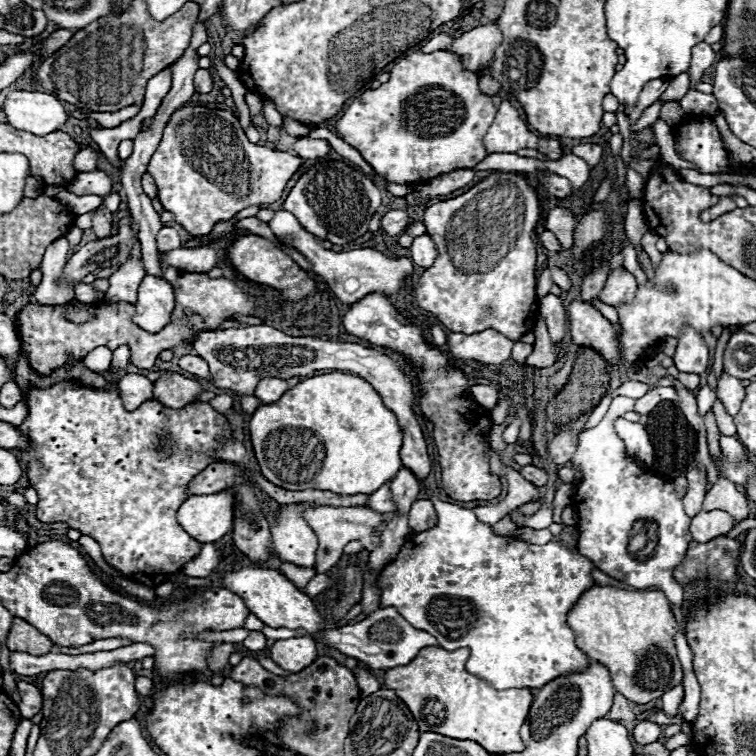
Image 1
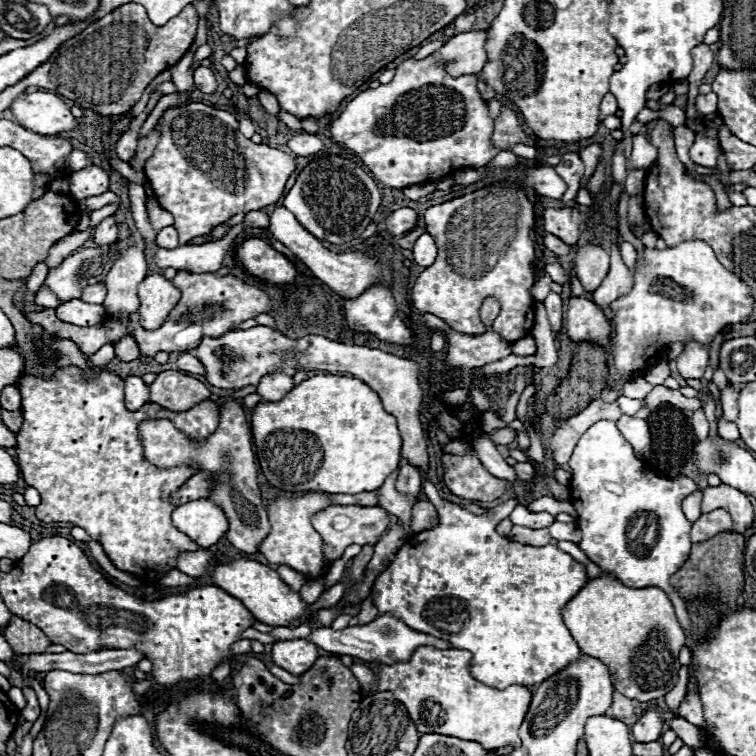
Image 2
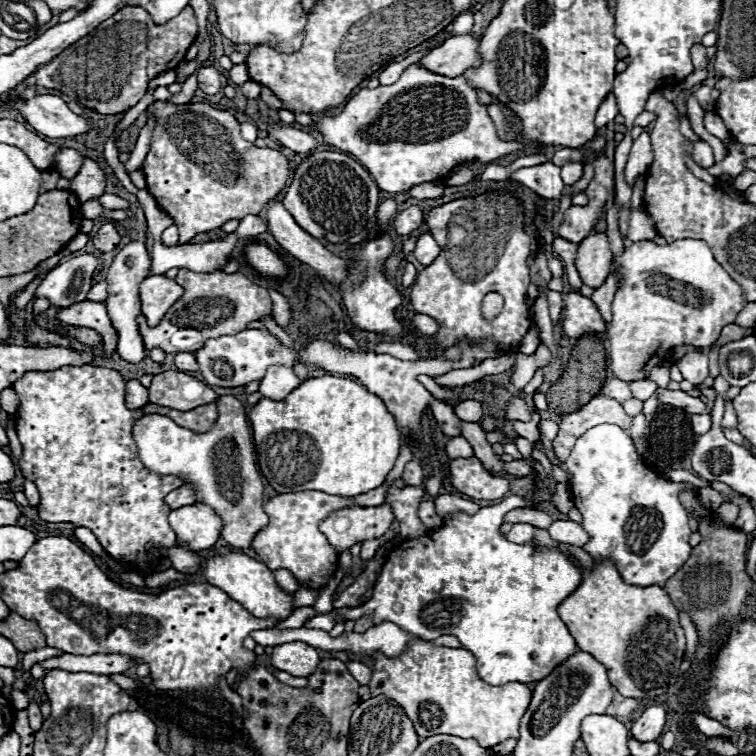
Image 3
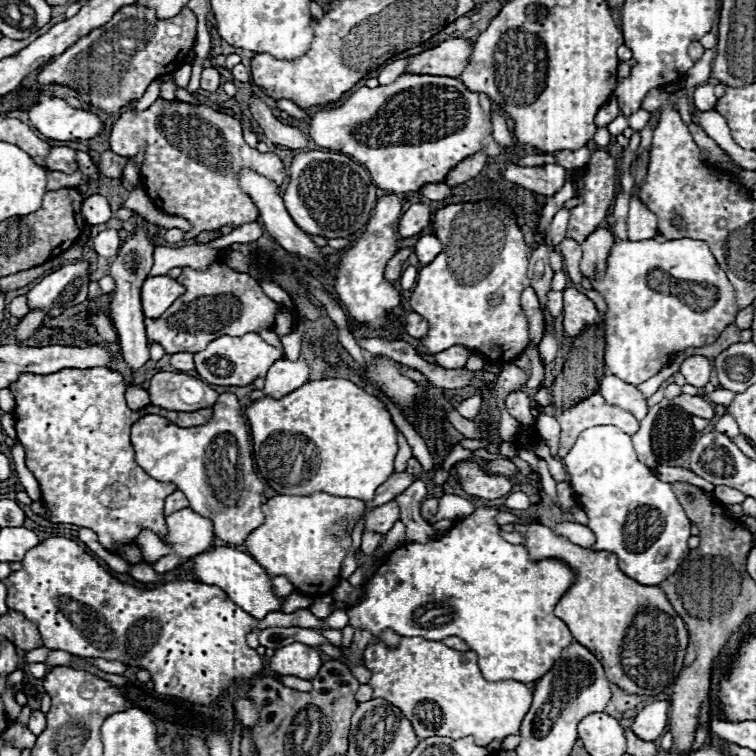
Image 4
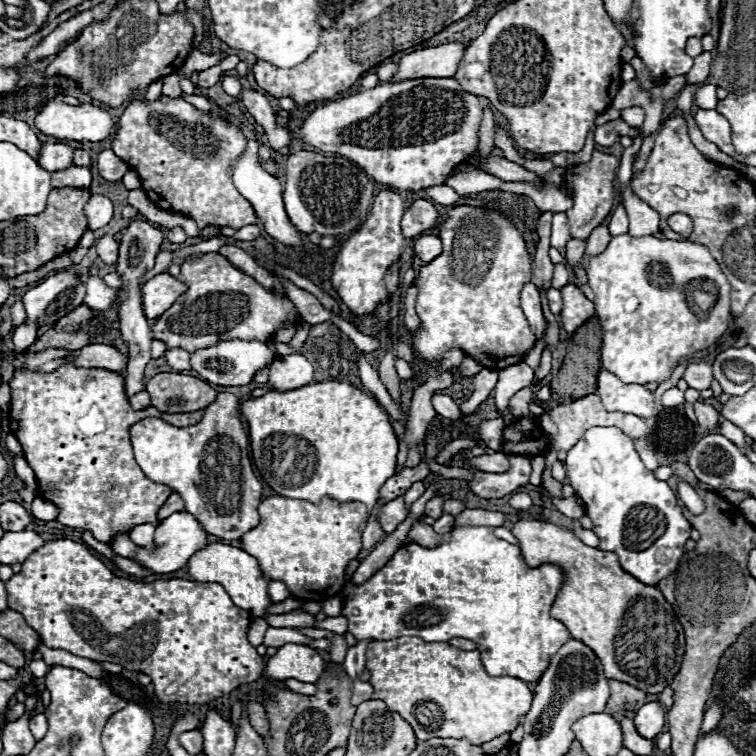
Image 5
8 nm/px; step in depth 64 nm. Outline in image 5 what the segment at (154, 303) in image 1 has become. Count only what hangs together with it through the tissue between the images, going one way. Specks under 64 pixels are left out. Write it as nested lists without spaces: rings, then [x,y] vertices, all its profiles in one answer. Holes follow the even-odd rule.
[[[168,272],[156,274],[142,286],[142,308],[148,318],[158,318],[166,312],[182,292],[186,292],[186,284]]]

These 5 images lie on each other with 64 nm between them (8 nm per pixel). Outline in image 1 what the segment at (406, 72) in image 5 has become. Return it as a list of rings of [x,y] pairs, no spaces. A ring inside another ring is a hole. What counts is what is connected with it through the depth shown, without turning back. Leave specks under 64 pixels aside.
[[[496,24],[478,26],[462,36],[454,38],[448,52],[458,52],[462,56],[462,68],[470,68],[470,72],[480,72],[494,58],[494,48],[500,44],[502,36]]]

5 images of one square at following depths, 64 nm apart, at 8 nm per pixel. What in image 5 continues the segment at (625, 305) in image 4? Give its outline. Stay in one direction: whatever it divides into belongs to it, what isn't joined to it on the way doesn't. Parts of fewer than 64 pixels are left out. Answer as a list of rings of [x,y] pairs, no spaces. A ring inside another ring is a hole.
[[[620,234],[620,236],[612,236],[608,248],[604,252],[600,252],[598,256],[592,256],[588,266],[586,266],[586,272],[588,272],[588,284],[592,286],[596,298],[594,298],[594,304],[596,304],[596,314],[598,314],[598,320],[602,324],[602,330],[604,330],[604,338],[602,338],[602,368],[606,368],[608,372],[612,372],[614,376],[618,376],[624,384],[650,384],[650,382],[656,382],[658,386],[666,380],[670,380],[674,368],[678,366],[678,362],[686,356],[692,356],[696,352],[702,352],[702,350],[708,350],[710,346],[714,346],[718,342],[718,338],[726,332],[728,328],[728,322],[730,322],[730,286],[728,286],[728,280],[726,276],[722,274],[718,262],[712,258],[712,254],[708,252],[706,246],[700,246],[700,244],[692,244],[688,240],[660,240],[660,238],[654,238],[654,236],[640,236],[640,238],[634,238],[630,234]],[[698,278],[698,290],[690,290],[690,282]]]

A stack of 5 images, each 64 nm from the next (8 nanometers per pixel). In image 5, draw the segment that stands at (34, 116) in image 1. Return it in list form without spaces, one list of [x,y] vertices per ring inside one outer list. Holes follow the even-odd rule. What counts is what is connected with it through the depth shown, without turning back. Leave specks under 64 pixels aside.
[[[48,102],[36,116],[36,126],[54,138],[102,142],[116,132],[114,118],[106,108],[94,104],[70,106],[64,102]]]

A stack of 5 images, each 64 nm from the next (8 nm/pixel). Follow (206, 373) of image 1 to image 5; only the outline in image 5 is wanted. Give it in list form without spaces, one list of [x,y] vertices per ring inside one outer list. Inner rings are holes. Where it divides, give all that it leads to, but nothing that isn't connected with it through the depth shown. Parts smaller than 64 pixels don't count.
[[[168,348],[164,352],[164,358],[168,360],[168,366],[176,370],[190,370],[190,352],[184,348]]]

